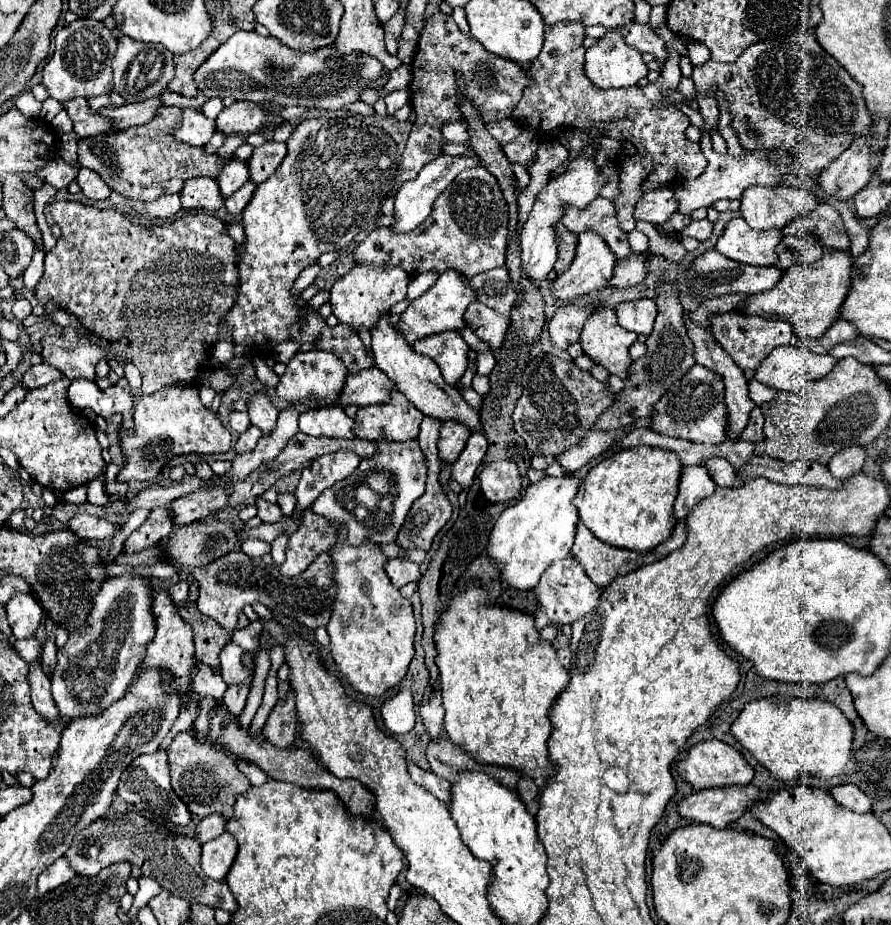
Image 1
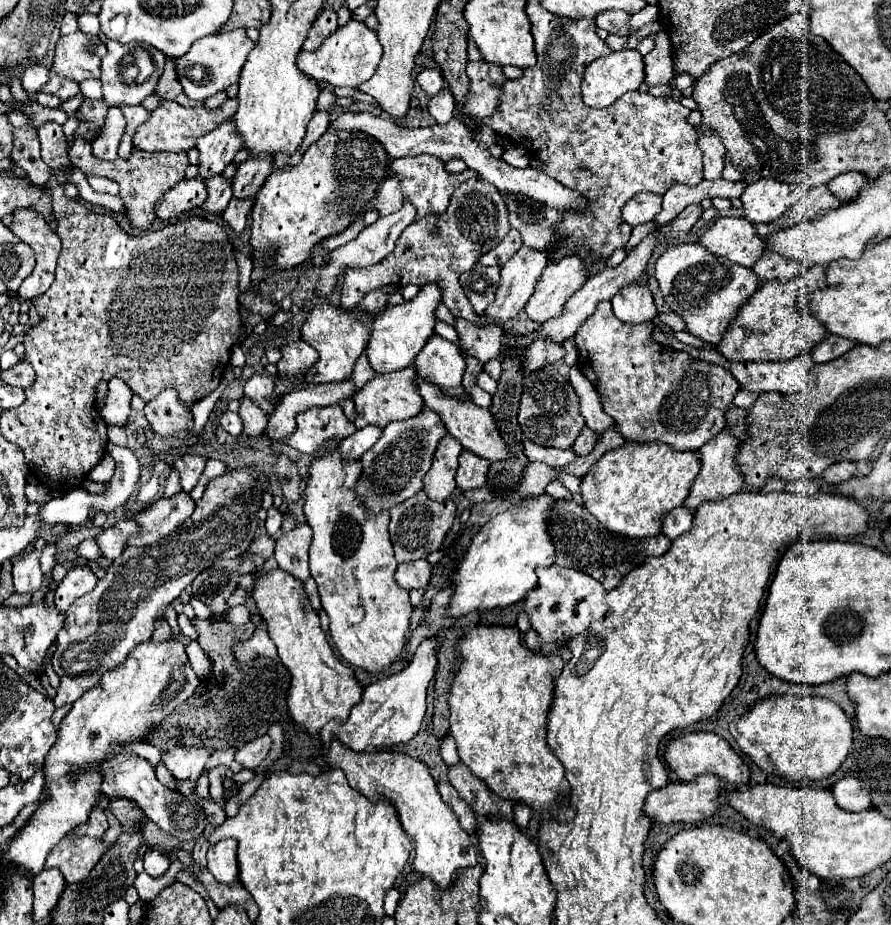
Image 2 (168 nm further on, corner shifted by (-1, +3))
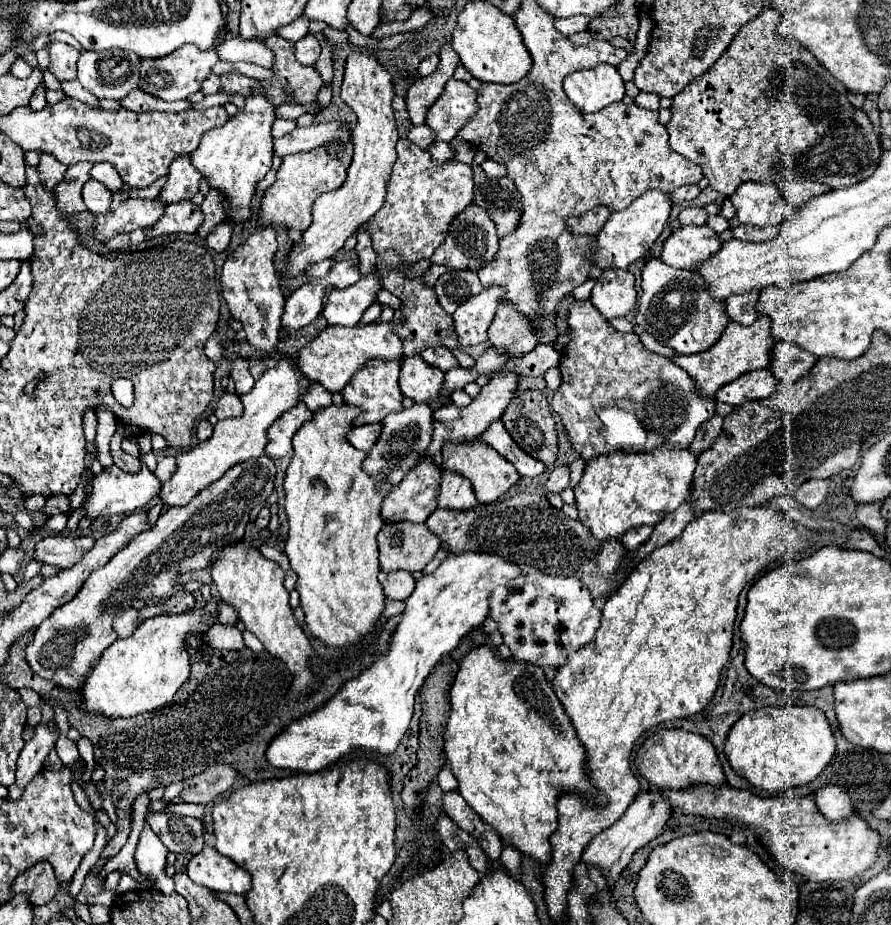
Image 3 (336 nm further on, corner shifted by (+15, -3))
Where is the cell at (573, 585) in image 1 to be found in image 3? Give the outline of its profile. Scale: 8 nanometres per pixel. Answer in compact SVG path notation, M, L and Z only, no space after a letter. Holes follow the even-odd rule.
M518 576L518 578L510 580L508 584L496 588L496 592L492 592L490 616L492 616L492 620L498 622L504 644L510 648L514 660L558 668L560 664L566 664L568 656L572 656L580 646L594 640L594 634L600 628L602 612L596 608L588 588L584 588L584 584L580 584L580 580L576 580L576 578Z

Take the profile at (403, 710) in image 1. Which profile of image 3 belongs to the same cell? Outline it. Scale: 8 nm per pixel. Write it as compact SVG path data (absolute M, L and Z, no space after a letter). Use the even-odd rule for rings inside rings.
M466 550L462 554L448 554L432 574L424 574L416 582L416 590L406 600L406 610L404 610L402 622L398 624L398 628L392 636L390 650L384 656L380 656L370 668L366 668L358 678L348 680L342 686L342 690L332 700L328 700L320 710L292 722L280 736L276 736L266 750L268 762L276 768L292 768L298 772L318 772L318 770L328 768L334 762L346 758L348 754L352 754L356 750L366 750L376 756L392 754L400 746L400 740L404 738L408 724L412 720L414 696L416 696L418 688L422 686L422 682L426 680L426 676L430 674L430 670L434 668L434 664L444 654L452 652L464 634L468 634L474 626L478 626L486 620L490 594L498 586L506 584L508 580L512 580L520 574L522 574L520 566L504 560L502 556L494 556L488 552Z

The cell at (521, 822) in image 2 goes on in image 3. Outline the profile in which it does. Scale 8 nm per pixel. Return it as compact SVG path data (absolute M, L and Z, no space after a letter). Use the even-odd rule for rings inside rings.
M506 842L504 844L504 850L502 850L502 856L500 856L500 862L504 862L504 868L508 868L508 872L518 872L520 868L520 852L512 846L508 846Z

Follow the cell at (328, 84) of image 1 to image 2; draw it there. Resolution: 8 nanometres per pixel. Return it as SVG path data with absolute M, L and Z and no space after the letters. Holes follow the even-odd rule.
M236 28L232 32L220 32L214 36L204 36L192 44L192 50L182 58L174 60L178 80L182 82L184 94L192 100L206 100L214 96L218 90L226 90L230 84L238 82L240 70L250 54L254 42L248 40L244 28Z

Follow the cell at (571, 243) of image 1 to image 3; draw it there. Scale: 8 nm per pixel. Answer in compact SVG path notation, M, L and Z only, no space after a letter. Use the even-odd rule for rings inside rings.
M474 164L474 202L482 206L492 222L498 228L498 236L504 238L508 232L516 230L516 224L520 224L520 192L516 192L516 186L510 178L490 178L486 172Z

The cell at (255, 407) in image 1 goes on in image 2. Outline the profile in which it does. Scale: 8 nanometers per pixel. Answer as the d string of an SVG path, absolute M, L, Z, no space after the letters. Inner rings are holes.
M254 374L244 386L244 394L248 398L252 398L252 402L256 402L264 410L274 410L276 408L268 402L272 390L274 390L274 378L268 376L268 374Z

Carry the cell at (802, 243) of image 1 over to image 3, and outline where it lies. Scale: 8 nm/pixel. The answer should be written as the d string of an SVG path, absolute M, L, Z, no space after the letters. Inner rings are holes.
M744 292L744 294L734 294L726 298L726 312L730 320L738 320L740 324L752 324L758 314L756 314L756 300L760 292Z

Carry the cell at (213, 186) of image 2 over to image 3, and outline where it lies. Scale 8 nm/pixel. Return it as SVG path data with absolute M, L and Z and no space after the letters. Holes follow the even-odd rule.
M180 200L180 204L170 204L164 212L164 216L152 226L152 232L148 234L152 236L162 236L162 234L180 234L180 232L196 232L196 228L200 228L200 220L204 220L204 216L200 216L200 206L192 204L192 200Z

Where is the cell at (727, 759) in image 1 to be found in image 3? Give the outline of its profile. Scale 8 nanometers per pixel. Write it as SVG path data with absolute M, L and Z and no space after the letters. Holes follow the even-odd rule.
M658 730L648 736L636 754L636 766L638 772L660 790L680 790L692 784L722 786L726 782L712 742L700 734L686 730Z

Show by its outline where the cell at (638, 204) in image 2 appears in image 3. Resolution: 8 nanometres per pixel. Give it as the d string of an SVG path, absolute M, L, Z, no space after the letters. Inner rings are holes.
M596 206L594 210L586 212L582 218L568 218L568 226L572 228L572 232L596 234L596 232L600 232L600 228L604 228L610 214L612 212L608 206Z

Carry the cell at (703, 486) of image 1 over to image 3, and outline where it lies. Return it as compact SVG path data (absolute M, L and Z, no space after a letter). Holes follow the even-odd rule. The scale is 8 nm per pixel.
M638 526L638 528L632 528L630 532L626 532L620 540L624 542L626 548L634 550L634 548L640 548L648 540L648 536L652 536L652 532L654 532L654 526Z

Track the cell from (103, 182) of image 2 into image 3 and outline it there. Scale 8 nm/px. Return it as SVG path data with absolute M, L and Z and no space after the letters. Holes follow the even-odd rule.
M88 180L82 188L82 200L84 200L86 208L94 214L108 212L110 196L112 196L112 192L104 184L100 184L98 180Z

